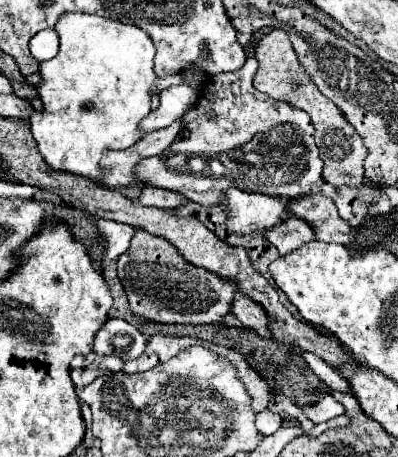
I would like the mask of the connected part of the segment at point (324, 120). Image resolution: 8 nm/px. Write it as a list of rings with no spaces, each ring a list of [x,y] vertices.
[[[272,29],[270,33],[266,33],[254,45],[254,59],[260,63],[260,67],[254,75],[254,87],[258,91],[268,93],[270,97],[274,97],[278,101],[300,107],[302,111],[306,111],[310,115],[312,125],[316,129],[316,145],[320,149],[320,159],[324,161],[324,171],[322,171],[324,181],[328,181],[336,189],[344,189],[344,187],[362,189],[362,191],[366,191],[368,201],[376,203],[380,199],[380,189],[370,189],[364,185],[364,165],[362,163],[366,157],[366,147],[364,147],[362,139],[358,137],[356,129],[352,129],[352,125],[344,119],[340,109],[316,89],[312,77],[306,73],[306,69],[298,61],[296,53],[292,49],[292,43],[288,39],[288,33],[282,29]]]

